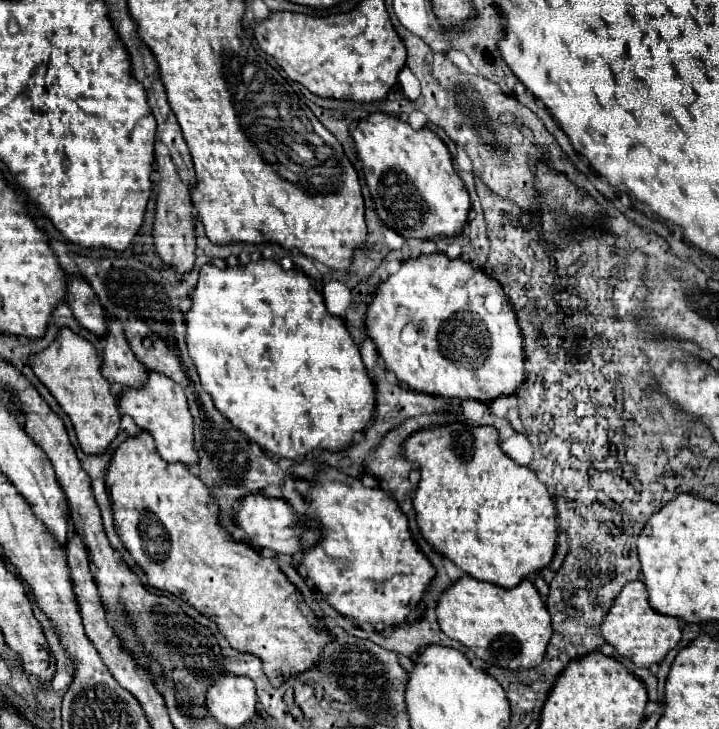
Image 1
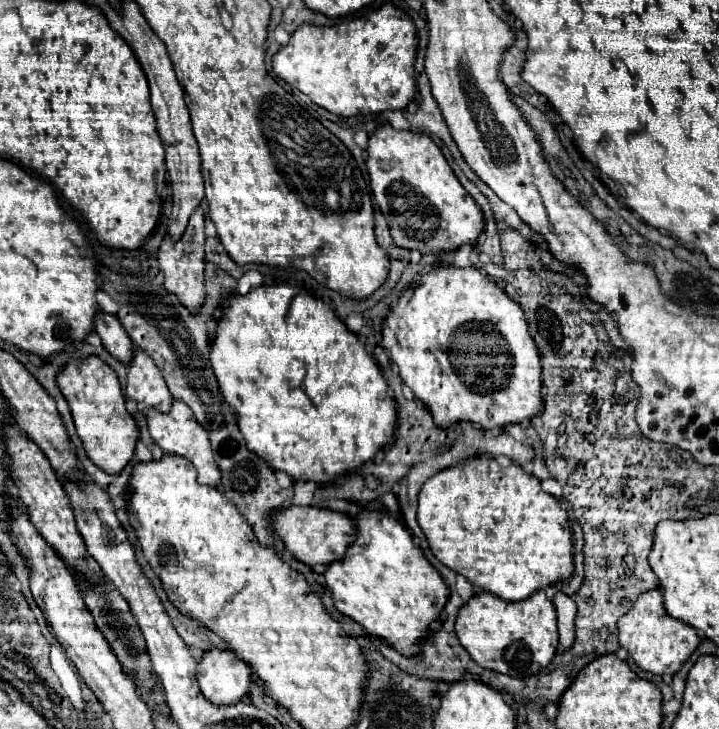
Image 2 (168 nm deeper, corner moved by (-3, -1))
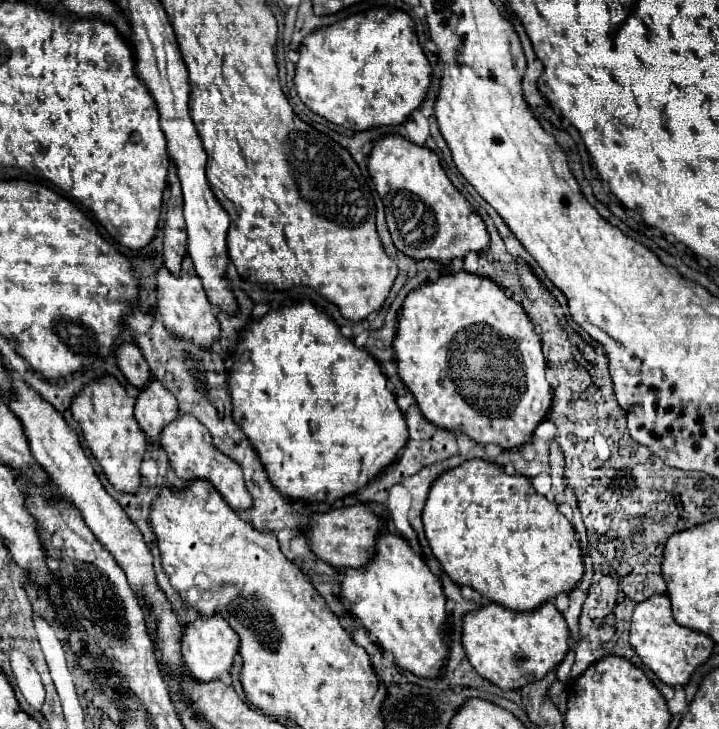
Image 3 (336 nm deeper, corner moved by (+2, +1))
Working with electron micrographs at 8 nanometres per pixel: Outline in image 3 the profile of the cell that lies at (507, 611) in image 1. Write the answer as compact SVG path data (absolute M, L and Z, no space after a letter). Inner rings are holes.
M545 603L531 613L509 611L501 605L485 605L465 615L463 643L477 673L497 687L511 691L543 679L569 651L569 627L553 603Z

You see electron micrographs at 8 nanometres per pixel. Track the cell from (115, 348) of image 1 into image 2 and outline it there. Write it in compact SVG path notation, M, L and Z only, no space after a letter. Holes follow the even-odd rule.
M134 349L132 361L126 365L126 395L138 403L140 411L156 407L166 413L172 405L172 395L166 389L162 373L142 349Z

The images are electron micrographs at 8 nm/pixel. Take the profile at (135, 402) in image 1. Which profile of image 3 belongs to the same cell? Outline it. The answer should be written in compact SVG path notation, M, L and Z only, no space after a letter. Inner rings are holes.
M181 415L181 417L177 417L177 421L169 423L161 433L161 447L169 455L173 471L185 483L195 481L195 479L207 479L213 483L213 487L223 495L223 499L235 511L247 511L253 507L253 499L245 487L241 467L233 459L229 459L227 455L223 455L221 451L217 451L213 447L211 439L209 439L209 431L205 431L205 427L201 427L201 423L197 423L197 419L189 419L189 415Z

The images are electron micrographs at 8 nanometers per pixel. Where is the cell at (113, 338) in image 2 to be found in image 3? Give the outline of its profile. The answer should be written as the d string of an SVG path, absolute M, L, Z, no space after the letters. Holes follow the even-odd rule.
M121 343L117 347L117 363L119 363L119 369L123 371L125 379L139 391L143 387L147 387L149 381L153 379L151 369L149 369L147 361L143 359L143 353L133 343Z

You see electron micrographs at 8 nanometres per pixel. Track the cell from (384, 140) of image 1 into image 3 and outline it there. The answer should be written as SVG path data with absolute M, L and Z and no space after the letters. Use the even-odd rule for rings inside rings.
M387 135L375 143L369 155L369 175L385 205L393 243L407 257L435 259L447 265L453 259L465 259L469 251L481 253L489 247L483 219L449 181L431 149L419 147L401 135Z

